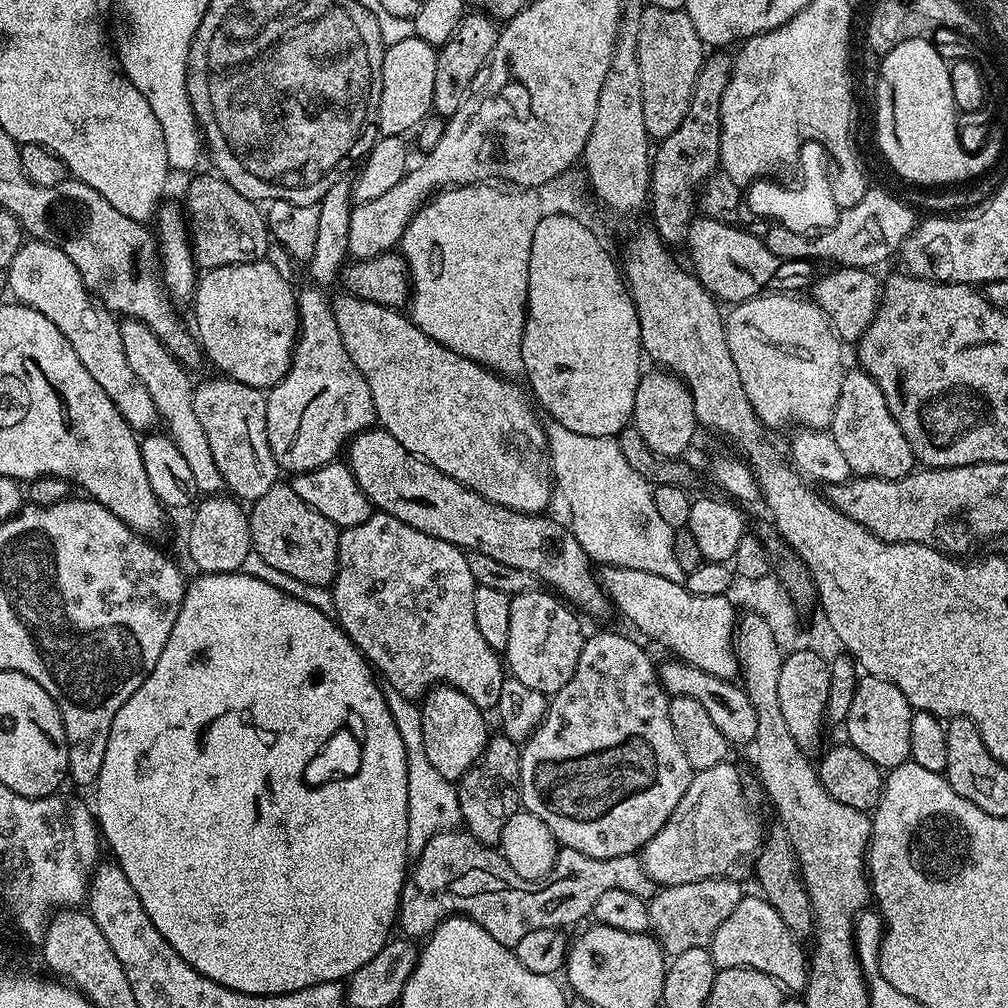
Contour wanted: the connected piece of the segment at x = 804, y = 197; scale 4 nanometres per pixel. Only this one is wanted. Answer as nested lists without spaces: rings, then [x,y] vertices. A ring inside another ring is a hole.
[[[806,140],[799,148],[796,166],[800,168],[802,182],[798,186],[784,186],[772,182],[770,178],[752,181],[744,192],[744,206],[760,218],[772,218],[775,223],[799,233],[824,231],[837,221],[840,205],[830,180],[830,157],[827,150],[817,140]]]

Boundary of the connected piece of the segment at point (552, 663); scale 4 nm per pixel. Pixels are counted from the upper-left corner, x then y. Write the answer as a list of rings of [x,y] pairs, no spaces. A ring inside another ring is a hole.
[[[529,590],[512,597],[510,638],[502,656],[511,679],[551,698],[574,678],[574,666],[578,666],[578,654],[582,654],[586,632],[580,629],[581,617],[559,595],[548,590],[536,591]]]

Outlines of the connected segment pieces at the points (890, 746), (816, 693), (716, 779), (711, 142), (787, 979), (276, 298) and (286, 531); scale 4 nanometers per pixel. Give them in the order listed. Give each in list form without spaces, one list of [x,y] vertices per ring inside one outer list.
[[[861,675],[856,682],[854,702],[846,721],[847,743],[866,754],[866,758],[870,758],[870,762],[874,762],[881,770],[897,768],[910,758],[910,722],[913,711],[898,686],[883,680],[881,676]]]
[[[812,648],[785,655],[782,662],[782,674],[778,674],[778,702],[782,702],[782,714],[794,742],[798,742],[802,749],[812,750],[820,740],[820,731],[824,728],[828,711],[828,691],[833,674],[829,661],[824,661]]]
[[[732,762],[710,766],[710,770],[702,770],[693,775],[686,794],[682,794],[682,802],[678,802],[674,814],[670,814],[666,826],[662,826],[662,830],[658,830],[658,834],[654,834],[654,838],[644,844],[644,869],[656,885],[666,888],[699,880],[744,882],[747,876],[749,879],[753,875],[756,856],[760,852],[765,835],[766,828],[760,825],[759,818],[752,813],[752,808],[744,797],[744,784],[740,781],[739,770]]]
[[[716,50],[705,55],[704,64],[698,74],[698,82],[694,86],[694,94],[690,98],[690,110],[686,110],[686,118],[682,118],[678,130],[655,145],[651,157],[652,178],[650,181],[650,209],[652,208],[651,223],[664,243],[675,246],[683,241],[686,229],[694,219],[698,208],[698,189],[709,176],[717,175],[720,168],[720,111],[722,110],[722,94],[726,90],[726,82],[730,82],[733,57],[727,56],[727,51]]]
[[[759,894],[741,895],[738,906],[730,913],[730,918],[718,926],[718,934],[714,934],[710,951],[717,969],[721,968],[753,968],[770,978],[774,978],[789,993],[803,993],[808,985],[809,957],[804,956],[804,948],[798,937],[792,933],[778,918],[778,910],[770,906]]]
[[[265,258],[235,264],[234,266],[218,266],[209,268],[197,279],[196,295],[196,328],[195,335],[203,355],[230,380],[237,380],[246,386],[254,386],[261,390],[273,388],[282,379],[292,365],[292,352],[296,349],[300,319],[296,298],[297,289]]]
[[[277,482],[262,494],[262,498],[251,501],[248,525],[252,551],[260,554],[263,561],[275,569],[311,586],[327,588],[336,579],[341,529],[330,522],[330,518],[322,518],[318,510],[306,506],[306,502],[294,494],[291,483]]]

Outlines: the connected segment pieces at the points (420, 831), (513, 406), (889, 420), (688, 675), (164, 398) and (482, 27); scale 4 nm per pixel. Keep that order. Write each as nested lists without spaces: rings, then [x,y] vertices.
[[[379,681],[382,696],[386,700],[387,709],[394,718],[394,724],[402,737],[406,748],[406,774],[408,775],[408,855],[415,858],[434,838],[434,834],[455,829],[461,823],[460,807],[456,784],[442,778],[438,770],[427,759],[426,748],[423,745],[422,720],[419,705],[411,698],[399,693],[390,682]]]
[[[351,294],[333,295],[331,301],[334,322],[338,322],[338,331],[342,334],[342,346],[346,346],[350,362],[358,366],[358,374],[366,378],[366,386],[370,386],[370,398],[374,398],[379,427],[398,438],[410,454],[422,458],[442,470],[442,474],[465,484],[498,506],[533,514],[547,509],[544,507],[551,502],[552,492],[554,496],[549,473],[545,469],[544,473],[539,462],[528,453],[531,444],[545,443],[544,429],[532,413],[533,405],[528,405],[520,397],[511,379],[434,342],[434,338],[422,334],[422,330],[418,330],[418,326],[403,311]]]
[[[863,370],[855,371],[845,371],[840,377],[838,402],[830,425],[834,442],[838,442],[842,455],[856,476],[887,480],[909,476],[914,471],[914,457],[910,442],[906,442],[906,434],[902,434],[898,422],[894,422],[894,414],[890,414],[890,406],[886,406],[886,398],[878,382]]]
[[[668,658],[658,668],[660,684],[669,697],[689,696],[695,698],[706,709],[706,714],[714,721],[714,726],[722,730],[722,734],[728,739],[729,745],[744,744],[751,745],[754,733],[758,727],[758,714],[754,710],[754,702],[750,702],[748,693],[744,691],[739,683],[732,680],[723,680],[712,674],[706,674],[694,666],[685,664],[683,661]]]
[[[125,319],[120,326],[122,350],[126,350],[126,362],[130,362],[138,382],[146,386],[150,398],[154,401],[157,417],[165,424],[167,435],[172,437],[174,446],[186,458],[194,477],[194,486],[200,494],[220,494],[225,491],[224,479],[214,462],[214,453],[210,451],[210,441],[198,423],[194,410],[194,380],[191,380],[189,369],[166,350],[166,346],[147,328],[142,321]]]
[[[472,10],[458,22],[458,30],[450,34],[445,44],[439,45],[436,53],[438,70],[434,70],[434,98],[432,112],[443,118],[453,116],[462,106],[474,78],[488,62],[488,55],[496,49],[498,24],[493,17]]]

